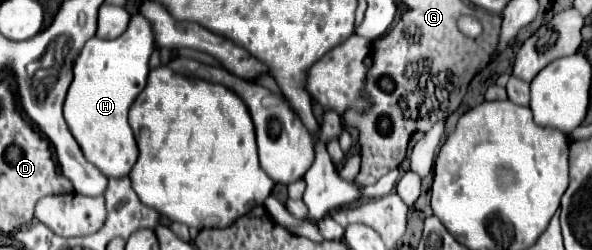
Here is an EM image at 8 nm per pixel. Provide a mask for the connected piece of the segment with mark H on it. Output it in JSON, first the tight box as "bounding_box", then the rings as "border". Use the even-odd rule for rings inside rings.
{"bounding_box":[63,32,151,176],"border":[[[125,32],[115,40],[93,36],[83,46],[79,62],[75,60],[63,116],[85,158],[105,176],[127,176],[137,160],[139,150],[127,122],[127,112],[137,94],[145,88],[151,52],[151,38],[127,38]],[[143,42],[147,42],[147,50],[143,50]]]}

